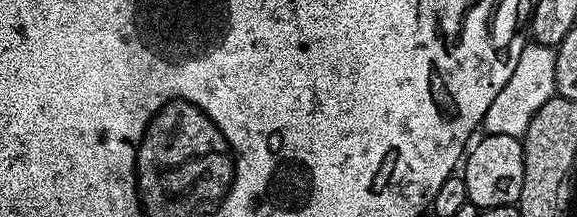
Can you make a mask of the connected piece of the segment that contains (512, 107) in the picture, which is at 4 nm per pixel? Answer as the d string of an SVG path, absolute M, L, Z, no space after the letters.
M530 41L523 47L519 56L519 64L515 64L515 72L511 72L511 80L507 80L507 84L503 84L503 88L499 88L499 96L495 96L495 100L491 100L491 108L487 108L487 112L483 116L481 126L485 134L515 136L524 139L535 112L539 112L539 108L543 108L543 104L547 104L547 100L551 100L555 96L556 59L557 51L552 46Z

